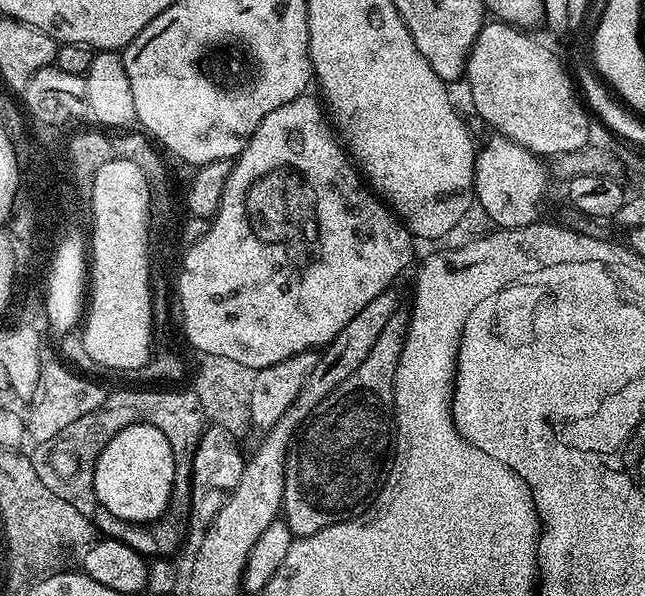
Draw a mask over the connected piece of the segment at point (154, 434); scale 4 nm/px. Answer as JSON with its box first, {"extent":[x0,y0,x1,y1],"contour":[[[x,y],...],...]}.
{"extent":[93,425,174,525],"contour":[[[128,425],[110,439],[97,458],[93,490],[97,505],[132,523],[149,525],[163,516],[174,486],[174,455],[165,435],[154,426]]]}

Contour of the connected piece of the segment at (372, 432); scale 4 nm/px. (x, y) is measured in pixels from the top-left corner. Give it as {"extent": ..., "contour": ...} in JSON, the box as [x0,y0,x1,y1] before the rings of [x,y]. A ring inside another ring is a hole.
{"extent":[282,370,396,537],"contour":[[[364,370],[355,377],[354,382],[340,384],[333,392],[326,394],[318,406],[314,406],[304,423],[296,429],[288,446],[284,467],[282,507],[282,518],[293,537],[318,534],[318,530],[326,530],[326,526],[354,519],[375,500],[383,487],[388,470],[392,467],[396,421],[392,407],[392,387],[386,380],[374,382],[375,378],[371,370]]]}

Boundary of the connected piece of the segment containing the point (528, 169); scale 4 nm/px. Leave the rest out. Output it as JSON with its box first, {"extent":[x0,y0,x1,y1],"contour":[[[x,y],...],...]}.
{"extent":[474,134,550,229],"contour":[[[492,134],[484,145],[479,145],[476,153],[474,200],[497,229],[537,223],[536,207],[548,188],[550,177],[549,169],[544,169],[544,164],[545,161],[535,152],[499,134]]]}

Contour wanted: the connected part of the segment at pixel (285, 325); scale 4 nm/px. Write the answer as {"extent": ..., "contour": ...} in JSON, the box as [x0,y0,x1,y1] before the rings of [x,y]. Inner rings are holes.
{"extent":[174,94,414,370],"contour":[[[305,94],[294,98],[290,102],[286,102],[286,106],[278,106],[278,110],[270,110],[270,114],[266,114],[266,118],[262,118],[258,130],[254,130],[254,134],[248,140],[246,147],[240,151],[239,156],[235,157],[232,165],[232,173],[230,174],[230,178],[226,178],[226,186],[222,190],[222,202],[218,206],[216,215],[212,217],[209,223],[208,232],[198,243],[187,245],[186,251],[188,251],[188,253],[185,254],[184,261],[182,261],[182,259],[179,261],[178,274],[180,270],[180,277],[175,277],[174,292],[177,297],[180,295],[180,316],[184,319],[184,336],[196,347],[193,349],[195,349],[197,353],[230,358],[231,361],[238,362],[244,367],[259,370],[266,366],[274,366],[274,362],[286,362],[286,358],[294,358],[294,354],[302,354],[309,350],[323,349],[324,345],[329,344],[333,338],[336,337],[338,330],[342,330],[342,326],[346,326],[346,322],[350,322],[350,318],[354,318],[354,314],[358,314],[358,310],[362,310],[362,306],[366,306],[366,302],[370,302],[370,298],[378,298],[378,294],[389,291],[389,289],[393,287],[392,283],[407,270],[408,263],[412,260],[412,243],[414,243],[412,233],[409,232],[406,225],[401,224],[400,217],[392,211],[391,207],[385,204],[362,179],[361,173],[354,167],[349,153],[342,147],[341,141],[338,139],[329,117],[326,115],[321,101],[317,99],[317,97],[316,100],[312,97],[312,94]]]}

